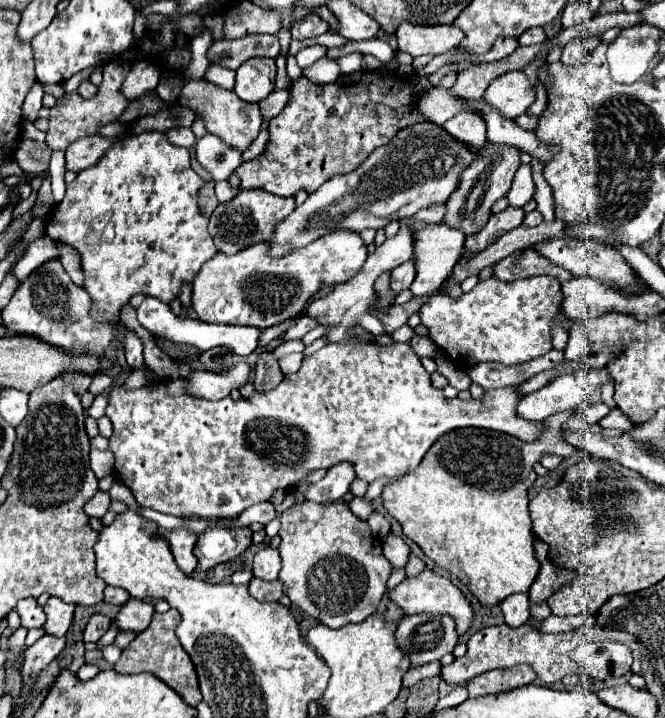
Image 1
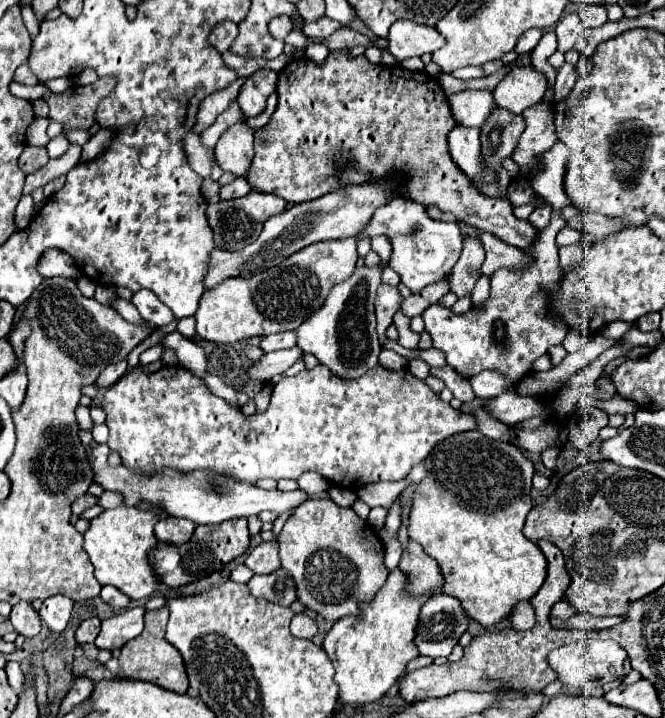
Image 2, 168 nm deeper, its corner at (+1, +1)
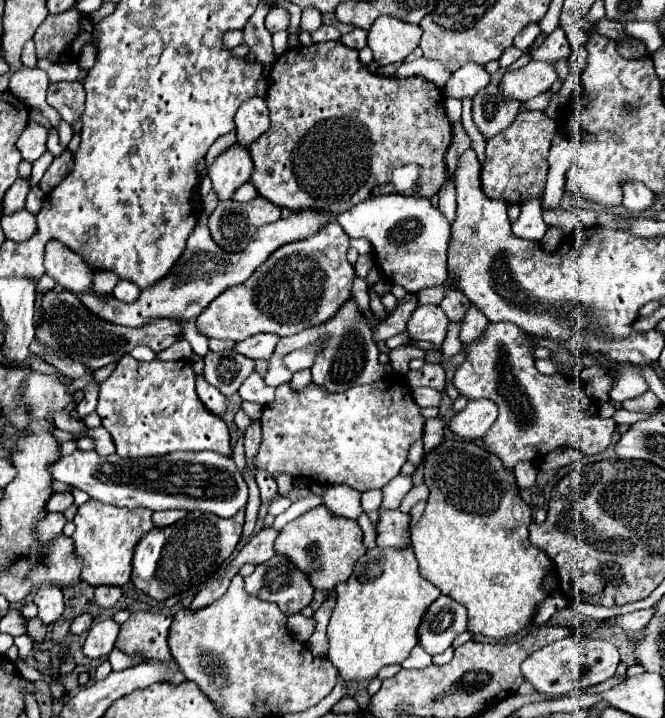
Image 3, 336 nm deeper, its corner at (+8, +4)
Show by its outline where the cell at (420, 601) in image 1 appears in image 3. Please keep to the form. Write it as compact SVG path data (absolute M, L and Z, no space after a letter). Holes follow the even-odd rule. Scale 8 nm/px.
M379 511L379 523L377 523L377 545L391 547L391 549L403 549L411 545L411 533L409 533L409 515L397 511Z

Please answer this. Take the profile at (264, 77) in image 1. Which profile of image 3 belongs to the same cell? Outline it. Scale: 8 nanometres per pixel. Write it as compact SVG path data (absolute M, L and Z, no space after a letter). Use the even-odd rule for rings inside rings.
M259 97L245 99L235 113L235 125L237 125L237 143L245 147L253 143L263 131L267 131L269 111L265 99Z

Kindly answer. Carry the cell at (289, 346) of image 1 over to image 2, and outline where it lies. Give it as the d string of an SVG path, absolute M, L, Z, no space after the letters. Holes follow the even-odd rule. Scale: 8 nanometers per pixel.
M294 346L294 348L288 348L288 350L276 350L276 352L270 352L270 354L264 354L260 364L254 364L248 372L250 378L258 378L262 382L270 380L272 376L276 374L282 374L284 370L288 370L296 360L302 358L302 352Z

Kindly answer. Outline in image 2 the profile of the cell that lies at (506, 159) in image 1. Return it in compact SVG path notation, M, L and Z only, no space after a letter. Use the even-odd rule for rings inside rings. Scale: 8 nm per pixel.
M500 106L492 110L492 118L488 118L484 126L480 126L482 158L486 168L490 168L492 172L502 168L502 160L510 158L524 128L526 122L520 114L512 114Z

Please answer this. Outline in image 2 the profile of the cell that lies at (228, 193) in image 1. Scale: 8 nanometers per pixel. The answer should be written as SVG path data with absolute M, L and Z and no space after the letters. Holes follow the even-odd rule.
M238 178L226 186L220 188L220 198L222 200L234 200L234 198L242 198L246 196L248 192L252 192L252 186L248 184L246 178Z

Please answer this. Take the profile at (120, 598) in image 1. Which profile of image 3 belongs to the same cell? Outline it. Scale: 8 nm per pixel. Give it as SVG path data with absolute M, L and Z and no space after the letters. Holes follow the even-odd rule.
M97 587L95 589L95 603L103 609L115 607L119 599L121 599L121 589L119 587Z

